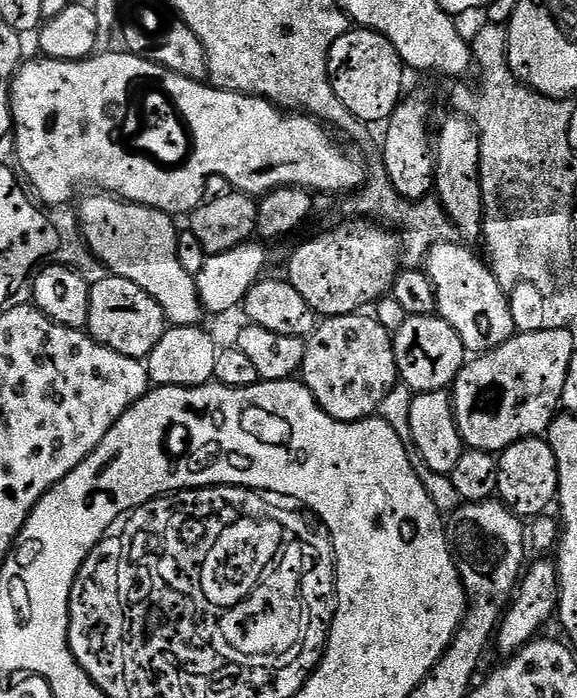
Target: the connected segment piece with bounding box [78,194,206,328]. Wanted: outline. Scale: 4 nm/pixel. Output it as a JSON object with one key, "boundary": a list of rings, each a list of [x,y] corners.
{"boundary":[[[95,194],[88,196],[78,207],[79,233],[89,252],[108,268],[109,273],[122,278],[130,278],[134,286],[142,286],[158,306],[162,306],[162,314],[169,325],[177,328],[190,328],[199,325],[206,313],[200,302],[196,289],[196,277],[186,274],[182,262],[178,262],[178,228],[174,226],[173,217],[157,208],[147,208],[141,204],[129,204],[111,194]]]}

